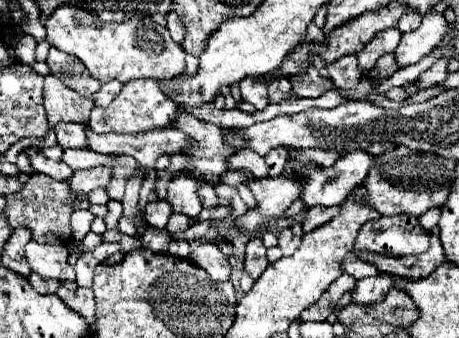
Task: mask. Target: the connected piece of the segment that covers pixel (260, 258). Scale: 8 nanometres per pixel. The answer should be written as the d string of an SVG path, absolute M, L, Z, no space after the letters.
M253 238L249 244L247 244L247 254L245 254L245 272L257 280L265 268L267 268L267 254L265 254L265 246L259 238Z

